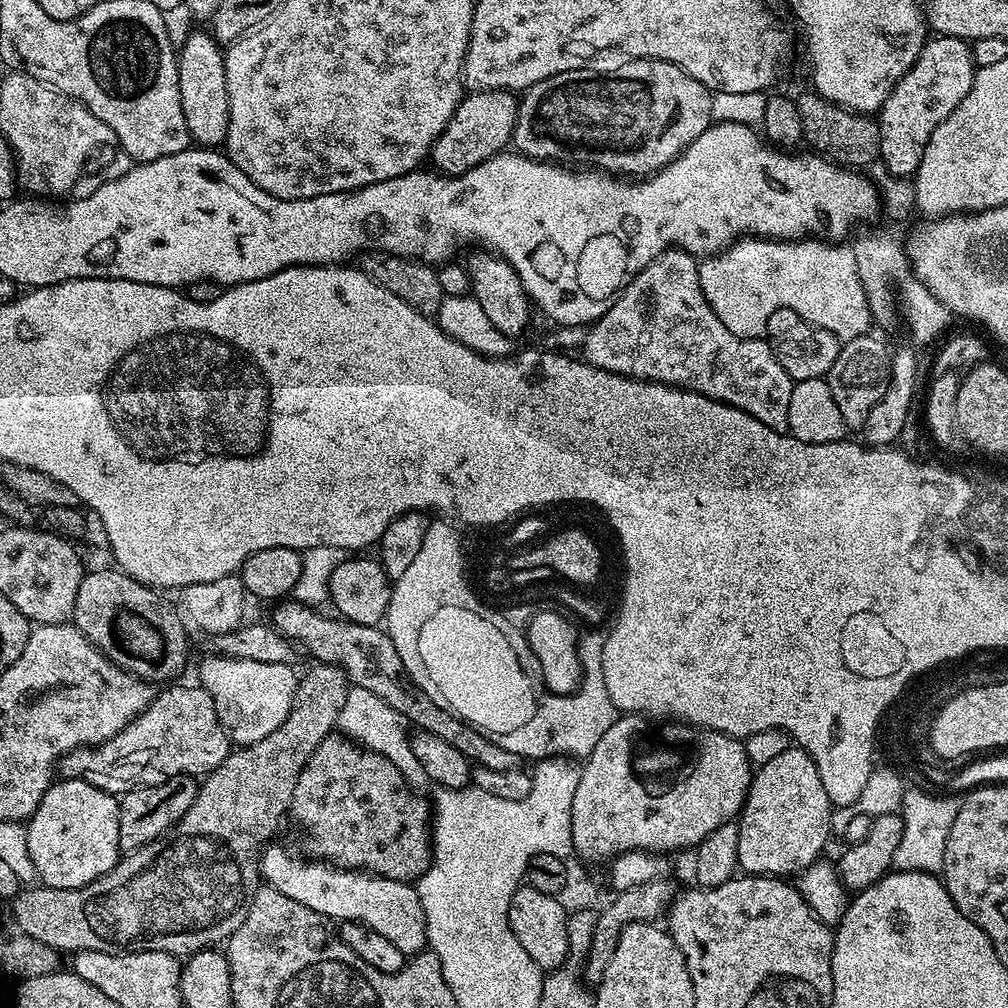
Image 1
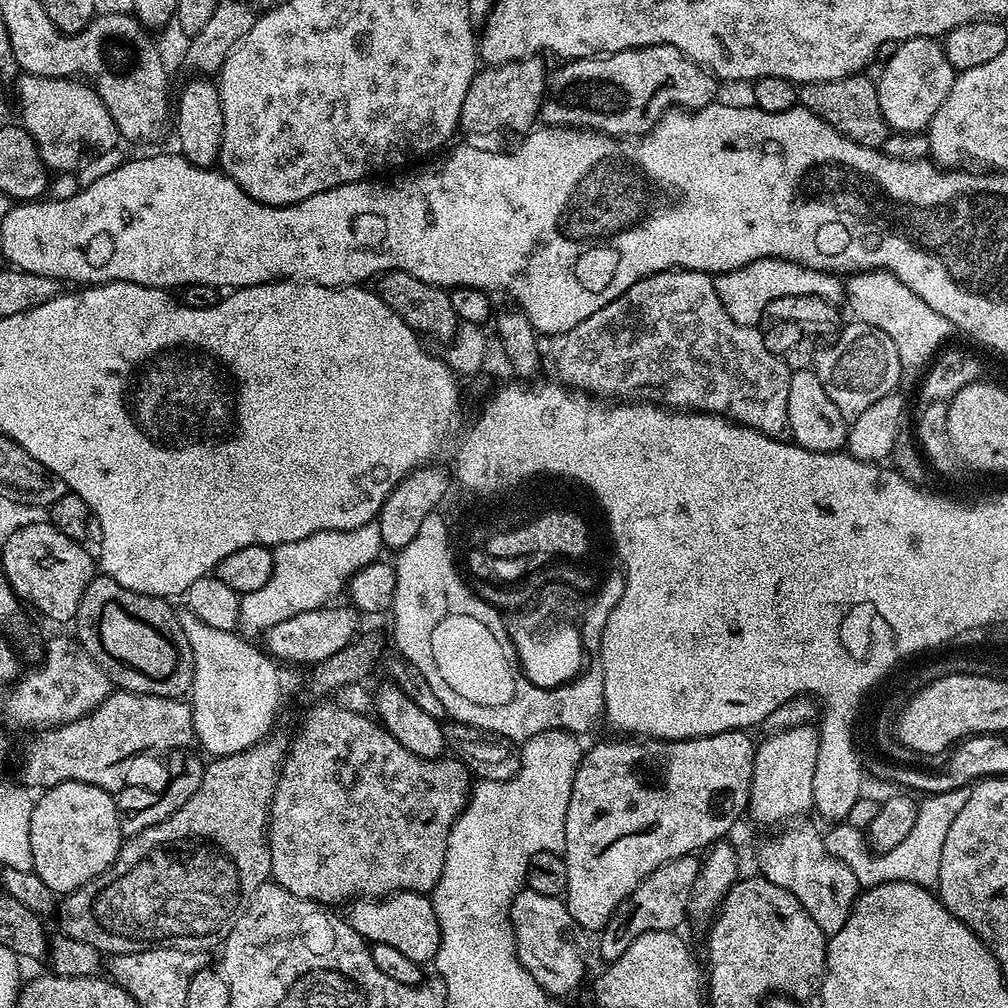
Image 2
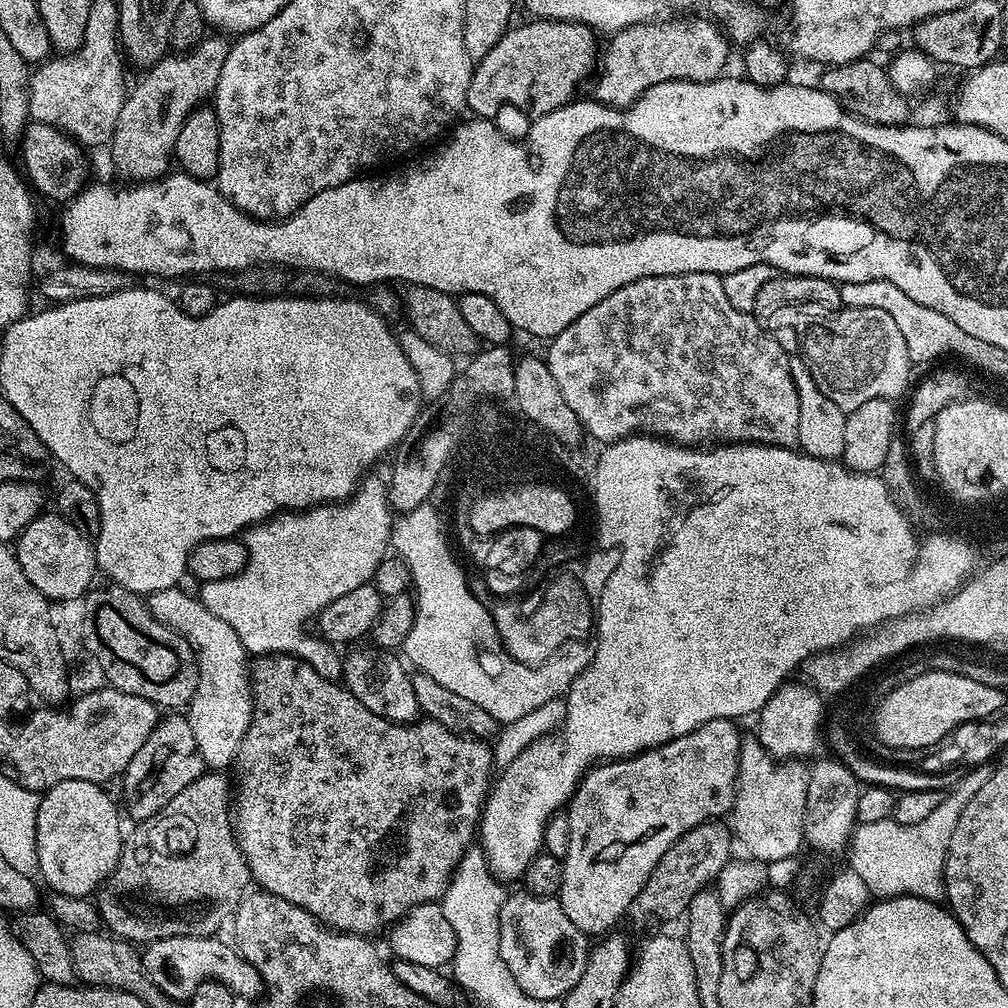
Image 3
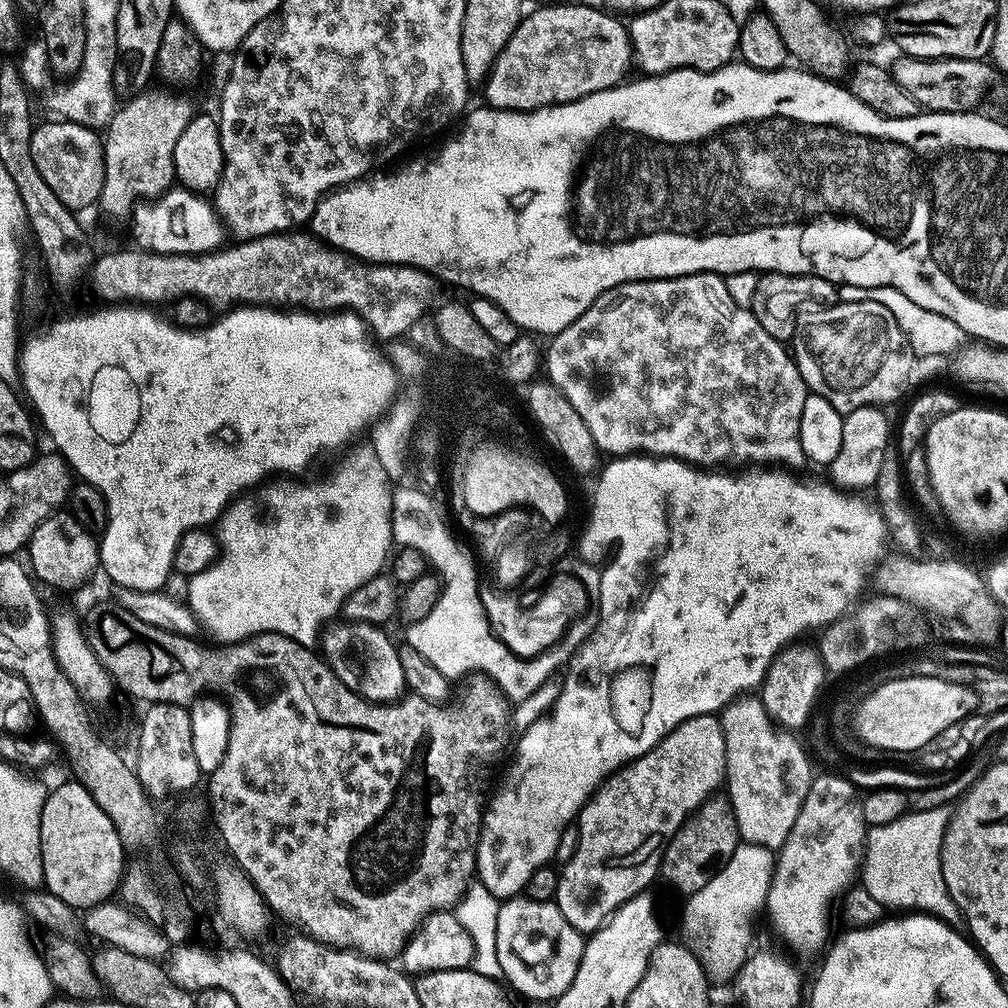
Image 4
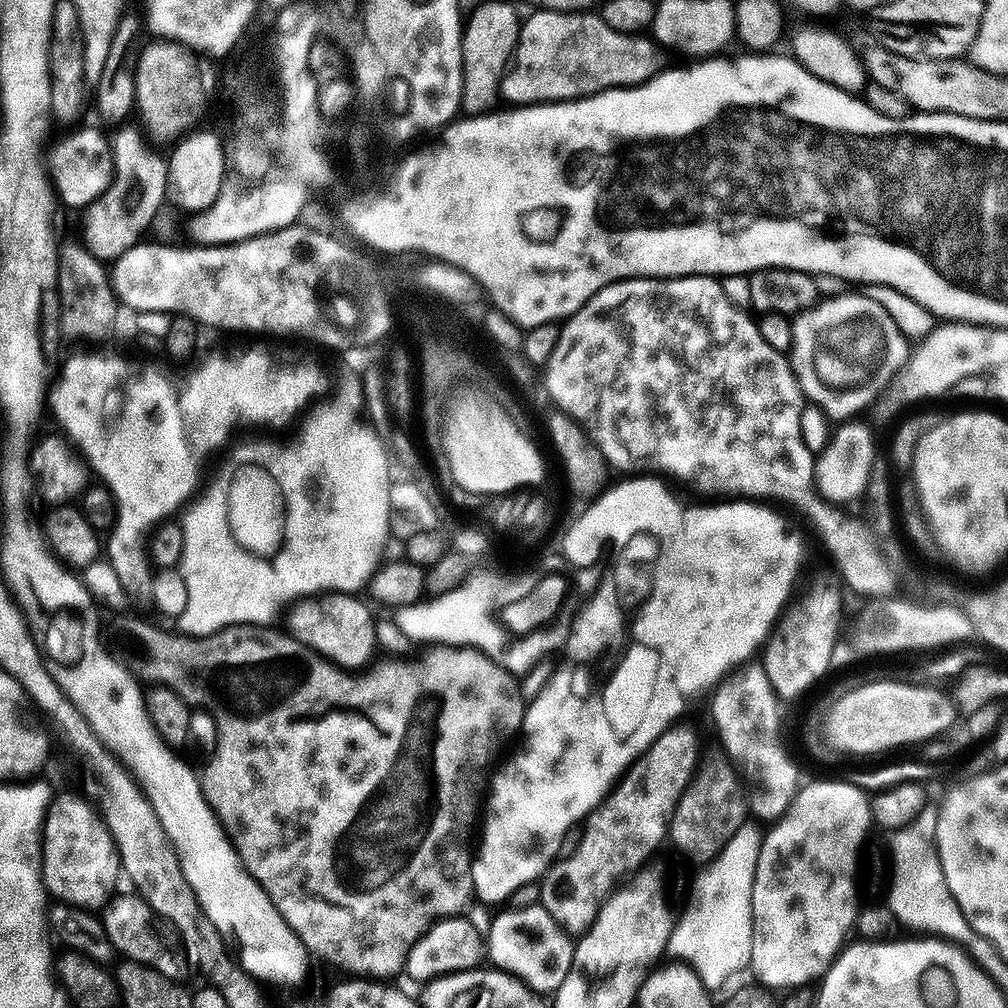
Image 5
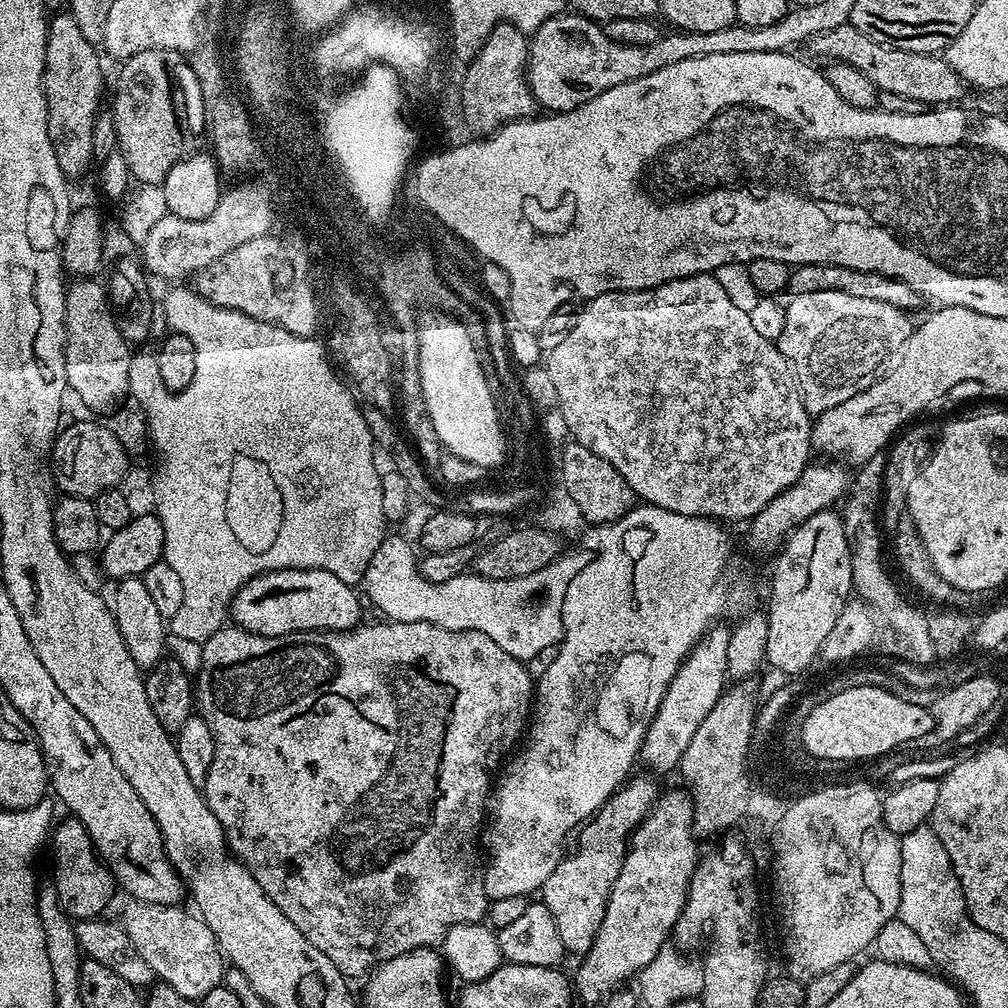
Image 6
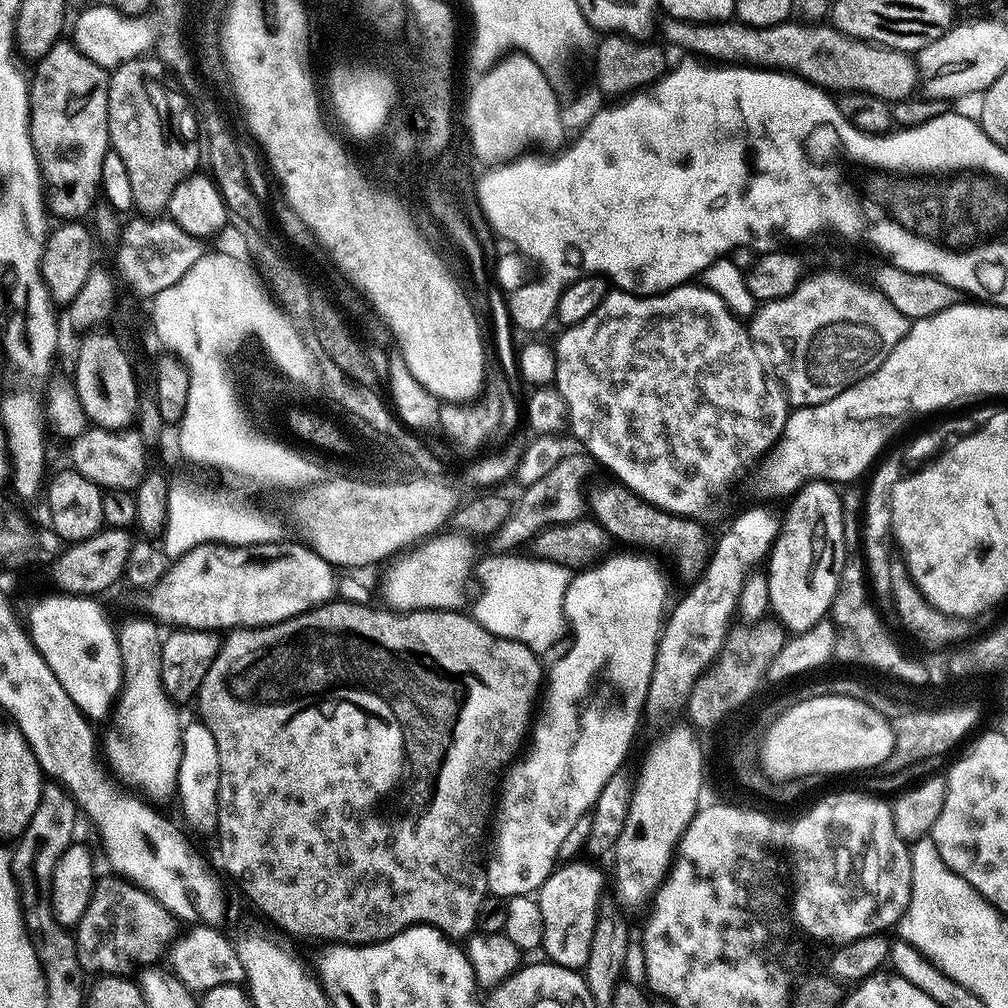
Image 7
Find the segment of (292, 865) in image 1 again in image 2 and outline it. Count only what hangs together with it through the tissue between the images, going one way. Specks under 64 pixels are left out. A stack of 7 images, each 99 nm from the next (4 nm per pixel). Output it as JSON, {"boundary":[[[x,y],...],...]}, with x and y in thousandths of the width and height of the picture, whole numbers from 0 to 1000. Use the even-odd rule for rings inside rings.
{"boundary":[[[393,885],[380,891],[358,891],[344,898],[343,912],[353,926],[369,937],[391,938],[407,954],[428,957],[435,946],[437,920],[428,892],[420,885]]]}

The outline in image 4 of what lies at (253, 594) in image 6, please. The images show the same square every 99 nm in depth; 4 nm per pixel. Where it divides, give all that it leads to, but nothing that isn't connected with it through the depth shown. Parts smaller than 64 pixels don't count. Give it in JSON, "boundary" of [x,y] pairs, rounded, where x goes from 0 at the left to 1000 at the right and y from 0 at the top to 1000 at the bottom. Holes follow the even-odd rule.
{"boundary":[[[354,618],[352,624],[353,627],[320,628],[320,650],[328,661],[329,668],[360,694],[389,696],[396,693],[403,683],[397,656],[398,644],[389,640],[389,635],[381,628],[380,622]]]}

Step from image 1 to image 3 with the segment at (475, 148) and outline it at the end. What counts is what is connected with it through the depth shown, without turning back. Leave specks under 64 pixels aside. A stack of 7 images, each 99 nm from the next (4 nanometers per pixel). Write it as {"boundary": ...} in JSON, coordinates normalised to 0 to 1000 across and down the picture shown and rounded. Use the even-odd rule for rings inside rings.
{"boundary":[[[528,18],[523,22],[505,27],[494,46],[469,66],[463,102],[469,116],[491,116],[491,111],[503,103],[525,111],[528,117],[541,115],[564,102],[572,94],[571,86],[592,70],[593,36],[586,28],[564,20]]]}

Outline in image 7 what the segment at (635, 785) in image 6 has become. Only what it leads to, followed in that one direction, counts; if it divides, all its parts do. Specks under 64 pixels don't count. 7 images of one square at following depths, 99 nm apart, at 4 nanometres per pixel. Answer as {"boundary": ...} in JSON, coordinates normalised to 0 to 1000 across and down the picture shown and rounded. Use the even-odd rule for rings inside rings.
{"boundary":[[[557,856],[536,880],[534,892],[540,916],[538,944],[549,956],[559,960],[578,961],[585,950],[585,935],[589,935],[589,921],[595,909],[599,885],[599,865],[587,857]]]}

